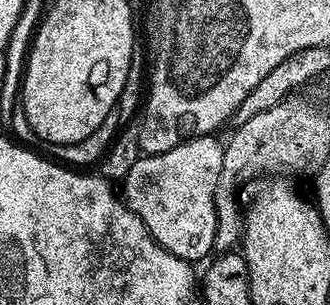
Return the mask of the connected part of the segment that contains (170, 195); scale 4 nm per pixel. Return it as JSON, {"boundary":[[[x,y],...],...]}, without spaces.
{"boundary":[[[201,135],[176,145],[176,149],[168,149],[164,153],[155,155],[142,155],[136,161],[136,165],[128,169],[128,177],[124,181],[126,206],[138,214],[140,221],[144,221],[148,233],[152,233],[152,237],[161,247],[168,249],[168,253],[176,253],[176,257],[181,259],[205,260],[214,251],[216,237],[214,194],[220,181],[220,169],[224,165],[223,146],[221,138],[218,140],[214,135]]]}

